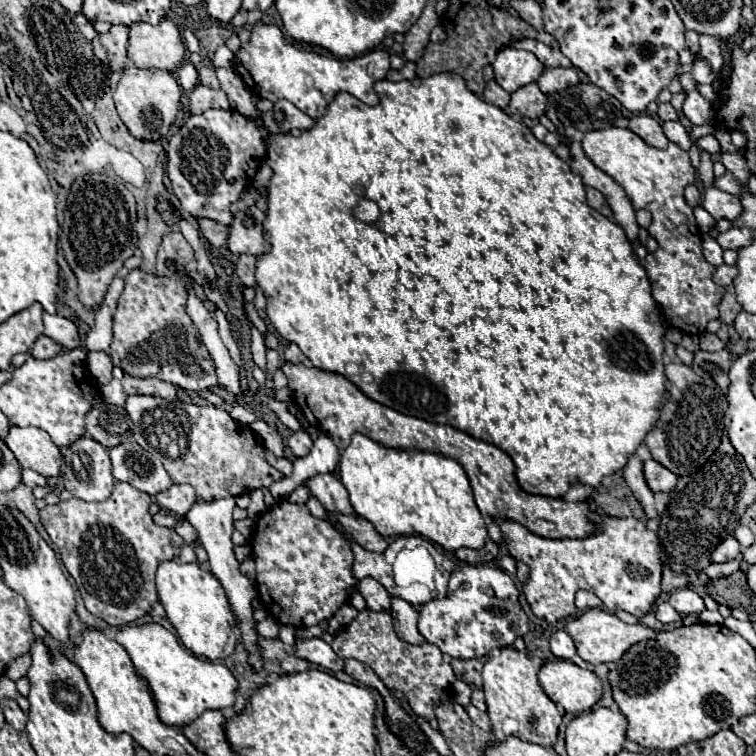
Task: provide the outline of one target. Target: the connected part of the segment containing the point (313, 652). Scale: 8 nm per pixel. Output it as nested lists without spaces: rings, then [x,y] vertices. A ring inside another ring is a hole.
[[[310,638],[310,640],[296,642],[296,656],[312,664],[318,664],[326,670],[332,670],[332,672],[338,672],[344,668],[344,660],[322,638]]]

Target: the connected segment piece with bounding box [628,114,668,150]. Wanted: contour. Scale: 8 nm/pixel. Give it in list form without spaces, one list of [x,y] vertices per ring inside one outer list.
[[[638,114],[630,120],[630,126],[628,126],[634,134],[638,134],[646,144],[654,146],[654,148],[666,148],[668,146],[668,140],[662,132],[662,126],[656,118],[648,116],[648,114]]]

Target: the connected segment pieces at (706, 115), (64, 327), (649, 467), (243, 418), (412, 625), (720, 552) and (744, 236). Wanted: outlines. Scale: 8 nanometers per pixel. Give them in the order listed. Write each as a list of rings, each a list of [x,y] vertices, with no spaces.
[[[692,90],[690,94],[686,92],[682,110],[690,118],[692,124],[712,124],[714,122],[714,110],[710,102],[698,90]]]
[[[44,314],[44,336],[58,342],[64,350],[74,350],[80,346],[80,332],[76,322],[60,314]]]
[[[654,460],[644,462],[644,478],[652,492],[670,492],[678,482],[678,476],[674,472],[666,470],[662,464]]]
[[[234,404],[232,410],[230,410],[230,416],[232,416],[238,424],[250,424],[250,422],[254,422],[254,420],[258,418],[250,408],[246,408],[246,406],[242,406],[242,404]]]
[[[392,598],[392,618],[394,618],[394,632],[400,640],[408,644],[426,644],[426,638],[416,628],[418,612],[412,608],[412,604],[404,602],[402,598]]]
[[[726,538],[712,554],[712,562],[728,562],[740,556],[740,544],[736,538]]]
[[[734,226],[726,232],[720,232],[716,242],[722,246],[722,250],[740,250],[752,242],[752,230]]]

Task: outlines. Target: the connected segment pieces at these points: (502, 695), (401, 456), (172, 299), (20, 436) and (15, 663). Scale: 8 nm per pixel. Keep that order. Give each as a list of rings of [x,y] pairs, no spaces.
[[[504,646],[486,660],[482,668],[482,690],[486,694],[488,716],[492,722],[492,732],[496,740],[506,740],[508,736],[518,736],[524,742],[540,744],[544,748],[554,746],[562,714],[556,704],[546,696],[538,684],[538,668],[524,650],[514,650],[514,646]]]
[[[354,434],[350,446],[342,452],[338,464],[338,476],[350,494],[352,508],[358,516],[370,520],[374,528],[384,538],[396,536],[422,536],[444,550],[458,550],[458,548],[482,548],[488,532],[484,518],[474,502],[474,494],[466,472],[458,462],[438,452],[422,452],[422,450],[398,450],[386,448],[364,434]]]
[[[138,268],[130,270],[124,280],[126,288],[114,312],[114,340],[108,350],[112,364],[126,374],[138,374],[138,378],[162,378],[184,390],[200,392],[218,388],[210,354],[206,354],[198,330],[194,330],[194,324],[184,310],[186,288],[182,286],[182,280],[178,276],[150,276]]]
[[[10,426],[4,442],[14,452],[22,468],[36,470],[42,476],[58,476],[62,454],[50,436],[34,426]]]
[[[24,654],[24,656],[18,656],[18,658],[14,658],[8,666],[6,666],[6,670],[4,670],[4,674],[10,678],[10,680],[18,680],[18,678],[22,678],[24,674],[26,674],[26,670],[30,668],[30,656],[28,654]]]

